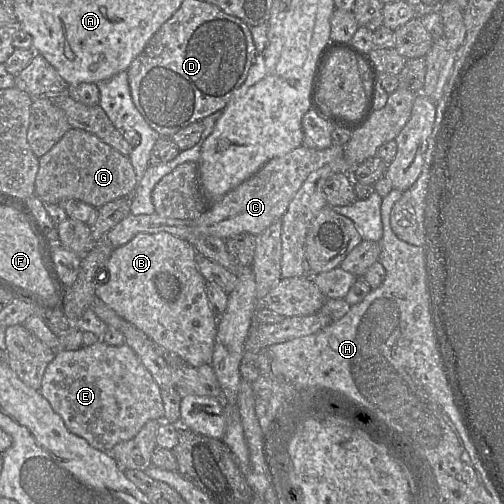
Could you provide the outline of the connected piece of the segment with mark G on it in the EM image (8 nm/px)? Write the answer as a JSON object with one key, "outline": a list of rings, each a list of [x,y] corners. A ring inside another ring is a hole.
{"outline":[[[70,129],[60,141],[39,158],[34,195],[43,203],[78,200],[95,208],[126,197],[137,185],[134,168],[127,156],[80,129]]]}

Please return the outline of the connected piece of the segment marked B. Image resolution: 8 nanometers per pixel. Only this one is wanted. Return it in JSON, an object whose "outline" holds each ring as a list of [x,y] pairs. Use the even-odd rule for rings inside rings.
{"outline":[[[139,233],[128,243],[113,250],[105,268],[107,278],[96,287],[97,300],[134,324],[156,346],[175,354],[192,367],[211,364],[218,324],[207,298],[206,280],[197,267],[197,256],[188,241],[172,234]]]}

